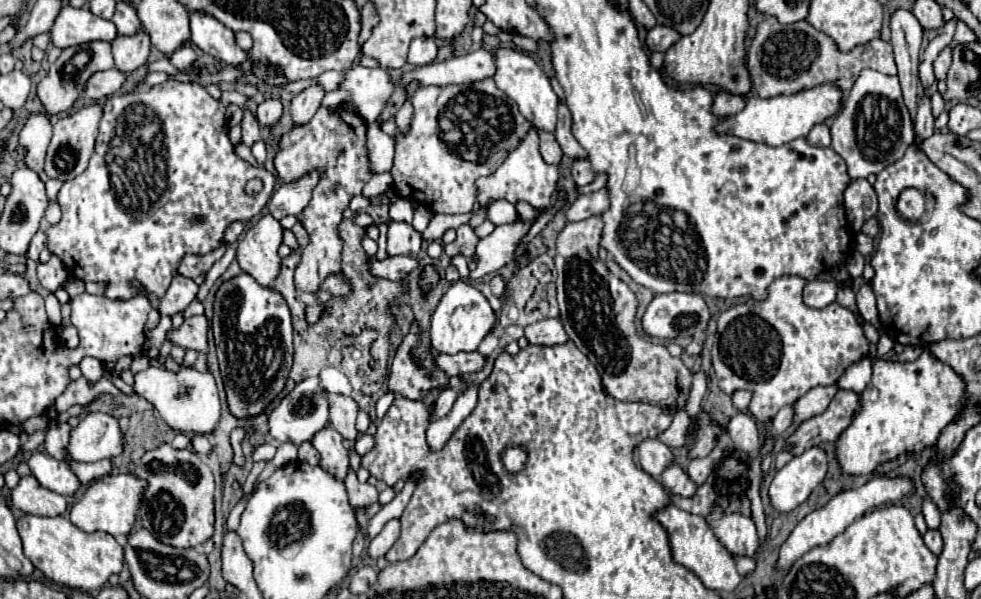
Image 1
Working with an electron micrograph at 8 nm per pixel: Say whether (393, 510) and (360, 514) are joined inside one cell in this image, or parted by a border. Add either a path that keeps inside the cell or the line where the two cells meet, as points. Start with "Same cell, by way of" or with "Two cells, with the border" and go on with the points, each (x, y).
Two cells, with the border (368, 539), (369, 523), (371, 522), (371, 519), (381, 510), (382, 505)

